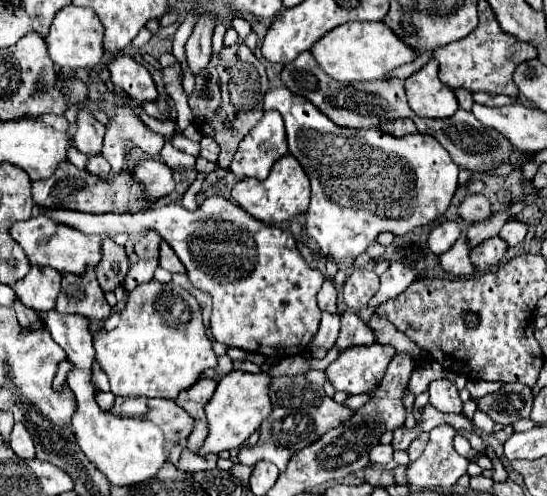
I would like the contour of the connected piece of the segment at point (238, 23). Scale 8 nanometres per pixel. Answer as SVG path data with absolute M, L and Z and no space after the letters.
M235 17L233 19L233 27L237 29L237 33L239 33L239 43L243 43L245 41L245 37L249 35L249 31L251 31L251 23L247 21L247 19L243 19L243 17Z

